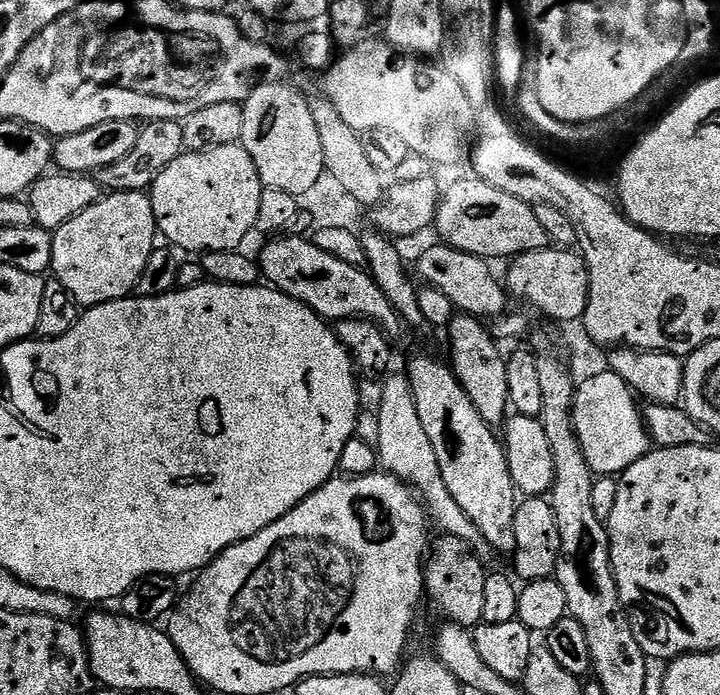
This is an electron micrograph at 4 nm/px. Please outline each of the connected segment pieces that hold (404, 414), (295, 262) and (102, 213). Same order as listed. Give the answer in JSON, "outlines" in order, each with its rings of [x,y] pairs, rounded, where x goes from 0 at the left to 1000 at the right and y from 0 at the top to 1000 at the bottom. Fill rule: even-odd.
{"outlines":[[[[540,540],[532,553],[533,560],[528,564],[528,587],[525,586],[525,636],[519,640],[525,652],[526,672],[538,683],[553,686],[568,702],[582,709],[596,731],[599,747],[603,754],[606,747],[607,757],[613,760],[610,764],[615,770],[635,771],[653,784],[665,784],[669,777],[667,765],[642,740],[636,722],[625,717],[625,705],[617,702],[614,676],[608,676],[603,642],[597,642],[597,630],[592,630],[592,617],[581,603],[581,584],[575,584],[565,540]]],[[[406,338],[374,344],[372,353],[358,367],[361,396],[376,413],[419,435],[449,460],[515,460],[533,473],[540,485],[550,486],[558,473],[556,453],[547,440],[542,440],[519,400],[506,386],[493,386],[486,383],[486,377],[474,377],[453,365],[453,360],[442,360],[432,344],[421,345],[417,340]]],[[[158,276],[135,288],[131,296],[114,302],[114,308],[97,314],[97,319],[92,319],[83,328],[72,334],[72,383],[69,391],[71,396],[78,396],[79,406],[113,437],[113,445],[121,446],[133,443],[138,437],[146,437],[147,435],[171,432],[174,426],[185,424],[186,416],[190,413],[194,401],[194,394],[199,391],[201,383],[206,381],[206,374],[213,365],[214,353],[218,350],[215,345],[219,345],[219,335],[217,332],[217,317],[211,311],[210,281],[201,279],[200,276]]]]}

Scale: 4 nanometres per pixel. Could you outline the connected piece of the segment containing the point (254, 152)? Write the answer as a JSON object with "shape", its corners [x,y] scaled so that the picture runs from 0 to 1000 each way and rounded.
{"shape":[[[363,118],[351,127],[350,132],[336,147],[336,193],[332,206],[347,222],[353,239],[358,245],[361,259],[368,271],[397,273],[397,279],[419,283],[425,273],[440,262],[451,246],[449,236],[447,206],[436,167],[428,157],[428,140],[422,132],[410,132],[397,118]]]}

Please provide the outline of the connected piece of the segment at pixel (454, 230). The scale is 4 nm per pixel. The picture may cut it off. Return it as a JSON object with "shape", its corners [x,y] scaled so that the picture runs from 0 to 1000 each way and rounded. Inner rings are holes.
{"shape":[[[649,258],[618,269],[611,283],[603,328],[611,332],[617,344],[613,347],[621,355],[671,368],[679,377],[704,376],[763,355],[761,338],[753,331],[740,295],[725,291],[725,285],[714,285],[714,279],[703,279],[703,273],[686,273],[686,268],[668,259]]]}

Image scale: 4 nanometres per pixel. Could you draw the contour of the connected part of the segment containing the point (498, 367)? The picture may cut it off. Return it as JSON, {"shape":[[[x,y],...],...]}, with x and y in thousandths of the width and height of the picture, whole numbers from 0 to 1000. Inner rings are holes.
{"shape":[[[635,452],[628,456],[628,465],[619,473],[622,501],[628,505],[625,528],[639,545],[639,554],[647,561],[653,578],[658,578],[664,596],[669,599],[675,609],[694,613],[701,609],[708,593],[706,557],[703,555],[703,527],[706,521],[701,508],[694,508],[696,496],[688,482],[679,473],[676,478],[672,473],[672,466],[671,459],[649,452]]]}

